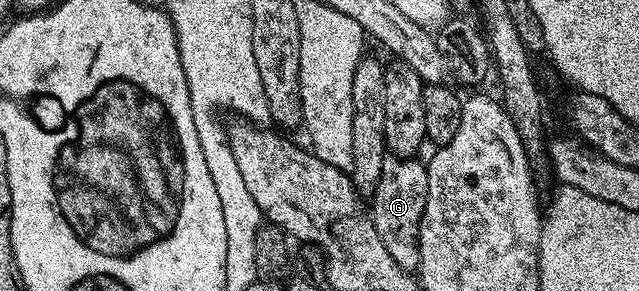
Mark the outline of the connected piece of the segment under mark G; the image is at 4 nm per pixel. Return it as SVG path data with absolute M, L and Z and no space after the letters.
M386 154L383 161L383 173L377 182L377 188L371 196L371 218L375 233L379 233L387 253L405 271L416 272L419 265L419 225L423 221L423 209L427 205L428 166L415 157L401 159L397 155Z

